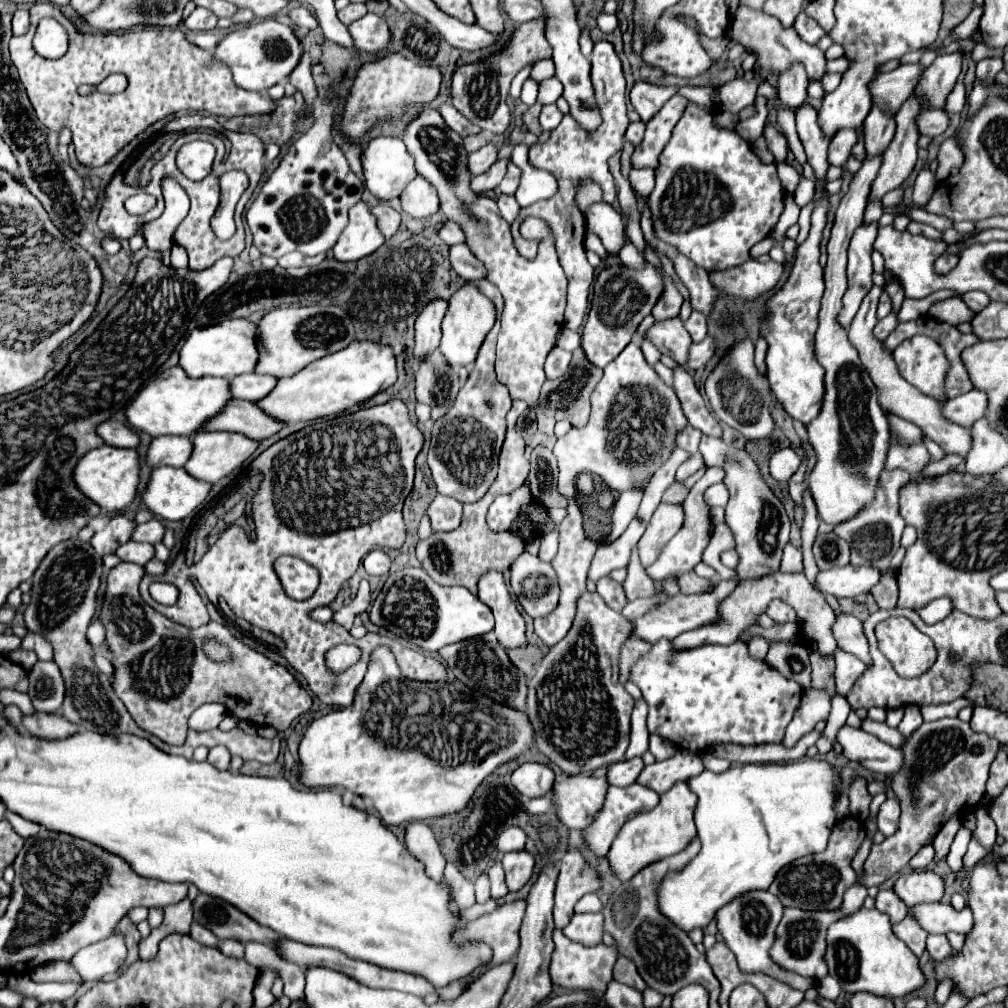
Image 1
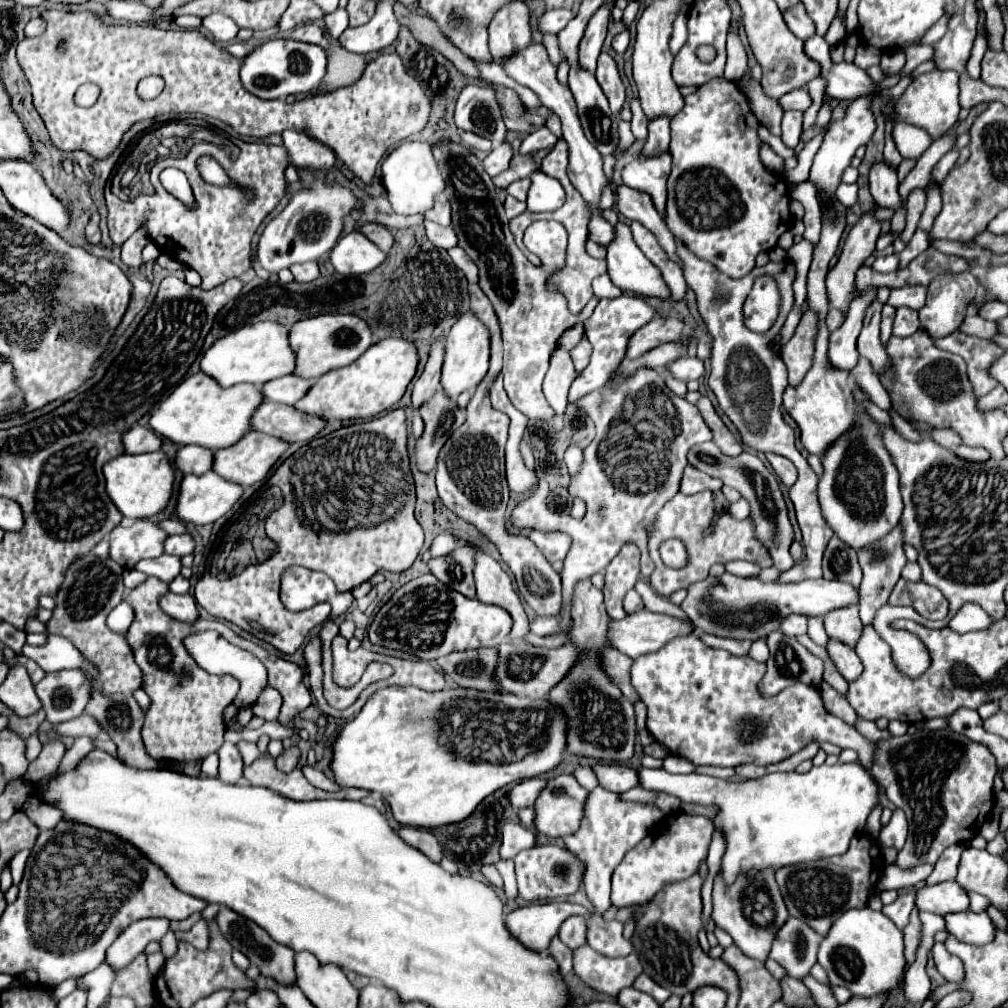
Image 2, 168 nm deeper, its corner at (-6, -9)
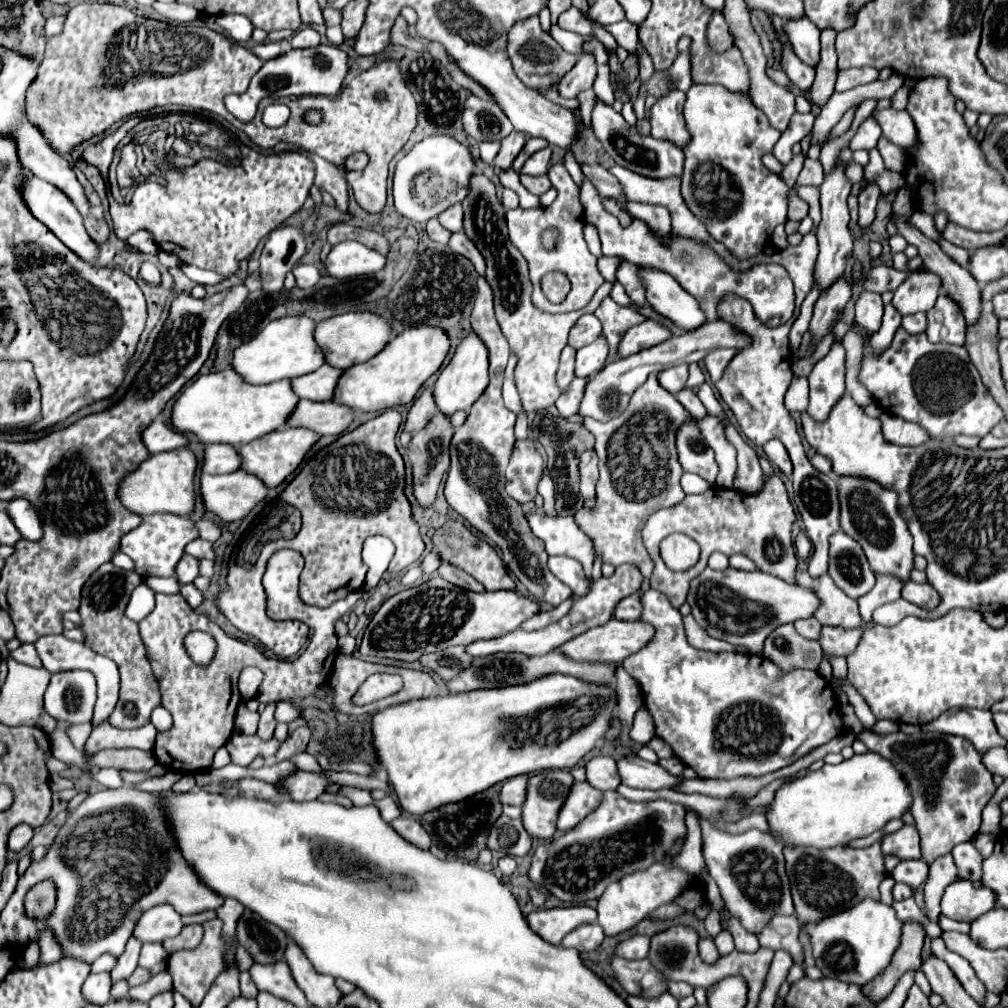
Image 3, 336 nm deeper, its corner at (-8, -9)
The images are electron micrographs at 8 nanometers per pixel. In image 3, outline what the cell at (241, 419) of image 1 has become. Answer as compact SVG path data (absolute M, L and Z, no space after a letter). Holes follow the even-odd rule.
M300 399L286 421L288 427L304 427L316 435L342 435L350 423L352 409L332 401L316 403L308 399Z

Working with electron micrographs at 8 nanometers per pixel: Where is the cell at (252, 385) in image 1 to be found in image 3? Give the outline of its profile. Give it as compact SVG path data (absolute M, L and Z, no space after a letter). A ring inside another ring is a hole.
M322 365L320 369L296 377L290 381L292 391L300 399L310 399L310 401L328 401L332 397L332 387L336 387L336 381L340 377L340 369L332 369L328 365Z

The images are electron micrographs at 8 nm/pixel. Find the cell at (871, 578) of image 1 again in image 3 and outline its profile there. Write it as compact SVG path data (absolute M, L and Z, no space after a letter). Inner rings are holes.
M706 567L696 579L692 579L686 599L692 607L696 623L712 637L742 645L750 653L762 653L766 637L784 623L808 619L820 607L820 599L814 589L792 585L780 577L762 571L738 571L728 567L726 571L714 571Z

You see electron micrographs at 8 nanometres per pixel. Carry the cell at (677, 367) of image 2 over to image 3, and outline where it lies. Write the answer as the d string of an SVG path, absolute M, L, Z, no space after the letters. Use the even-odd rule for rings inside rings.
M678 365L678 367L672 367L672 369L660 371L658 381L670 393L678 393L688 381L688 365Z

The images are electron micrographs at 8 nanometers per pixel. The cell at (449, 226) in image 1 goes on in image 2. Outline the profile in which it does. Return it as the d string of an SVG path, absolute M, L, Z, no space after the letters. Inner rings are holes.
M424 221L424 227L426 227L428 239L430 239L436 247L440 247L440 249L450 249L450 247L456 247L456 245L458 245L456 233L454 233L450 227L440 227L440 225L430 223L430 221Z

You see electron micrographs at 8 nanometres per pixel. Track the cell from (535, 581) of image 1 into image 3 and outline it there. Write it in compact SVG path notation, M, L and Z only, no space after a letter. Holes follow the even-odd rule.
M484 277L478 279L478 293L476 293L476 303L472 309L470 323L476 335L484 339L484 345L488 347L490 383L480 395L480 399L472 405L466 423L460 429L456 429L452 437L450 471L444 485L444 497L458 515L462 515L474 529L484 533L500 547L502 559L508 565L508 569L520 579L520 583L538 601L556 607L568 595L572 595L572 591L552 575L552 571L548 569L548 555L544 551L544 543L538 537L534 537L534 533L530 531L522 507L504 491L504 473L514 449L514 423L516 423L516 415L504 407L500 397L502 371L508 363L510 349L494 317L492 289L488 289Z

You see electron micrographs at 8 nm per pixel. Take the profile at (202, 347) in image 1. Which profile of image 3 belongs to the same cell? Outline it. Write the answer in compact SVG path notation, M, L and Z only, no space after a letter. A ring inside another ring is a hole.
M282 317L280 321L270 321L252 341L234 349L230 359L232 369L246 383L272 383L316 371L324 365L324 357L320 347L312 341L312 325L314 321L308 317Z

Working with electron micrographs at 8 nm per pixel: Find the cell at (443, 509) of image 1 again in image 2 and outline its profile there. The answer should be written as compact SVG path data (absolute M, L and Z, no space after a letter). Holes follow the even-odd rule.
M440 533L440 535L434 539L432 547L430 547L430 555L432 555L432 557L450 555L450 553L452 553L452 549L456 547L456 543L454 543L454 541L456 541L456 539L454 539L454 535L450 535L450 533Z

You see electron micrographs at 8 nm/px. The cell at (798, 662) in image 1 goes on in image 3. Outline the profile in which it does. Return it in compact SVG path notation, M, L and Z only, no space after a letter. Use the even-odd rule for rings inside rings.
M788 623L768 635L764 643L764 657L776 663L784 673L790 673L794 669L816 671L822 659L822 647L818 641L800 637L794 631L794 625Z

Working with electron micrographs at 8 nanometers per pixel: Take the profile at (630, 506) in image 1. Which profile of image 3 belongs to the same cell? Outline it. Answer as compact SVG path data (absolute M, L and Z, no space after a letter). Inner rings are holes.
M624 563L624 565L618 565L614 569L614 573L610 577L600 577L594 581L592 585L592 593L588 593L588 597L582 597L582 599L576 599L572 609L568 611L566 617L562 617L560 621L540 629L540 631L524 631L524 629L516 629L504 637L498 637L498 639L488 639L488 641L476 641L472 645L468 645L468 653L474 653L474 657L482 657L482 655L492 655L492 653L528 653L528 655L544 655L544 653L550 653L550 651L556 651L560 649L566 641L570 641L572 637L578 637L580 633L592 629L592 627L598 627L598 625L604 625L606 621L610 621L614 617L614 609L616 605L628 597L628 595L634 595L640 591L640 583L642 583L642 573L636 565L632 563Z

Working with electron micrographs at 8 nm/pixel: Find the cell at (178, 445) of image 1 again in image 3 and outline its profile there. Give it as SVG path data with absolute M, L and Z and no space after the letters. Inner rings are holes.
M206 445L202 473L222 475L240 469L240 457L232 445Z

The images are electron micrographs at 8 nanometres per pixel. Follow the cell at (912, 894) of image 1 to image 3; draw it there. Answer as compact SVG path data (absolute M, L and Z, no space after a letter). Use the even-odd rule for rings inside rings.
M958 879L944 889L940 907L942 915L970 923L978 915L990 911L994 907L994 899L996 897L992 897L992 891L982 883Z

